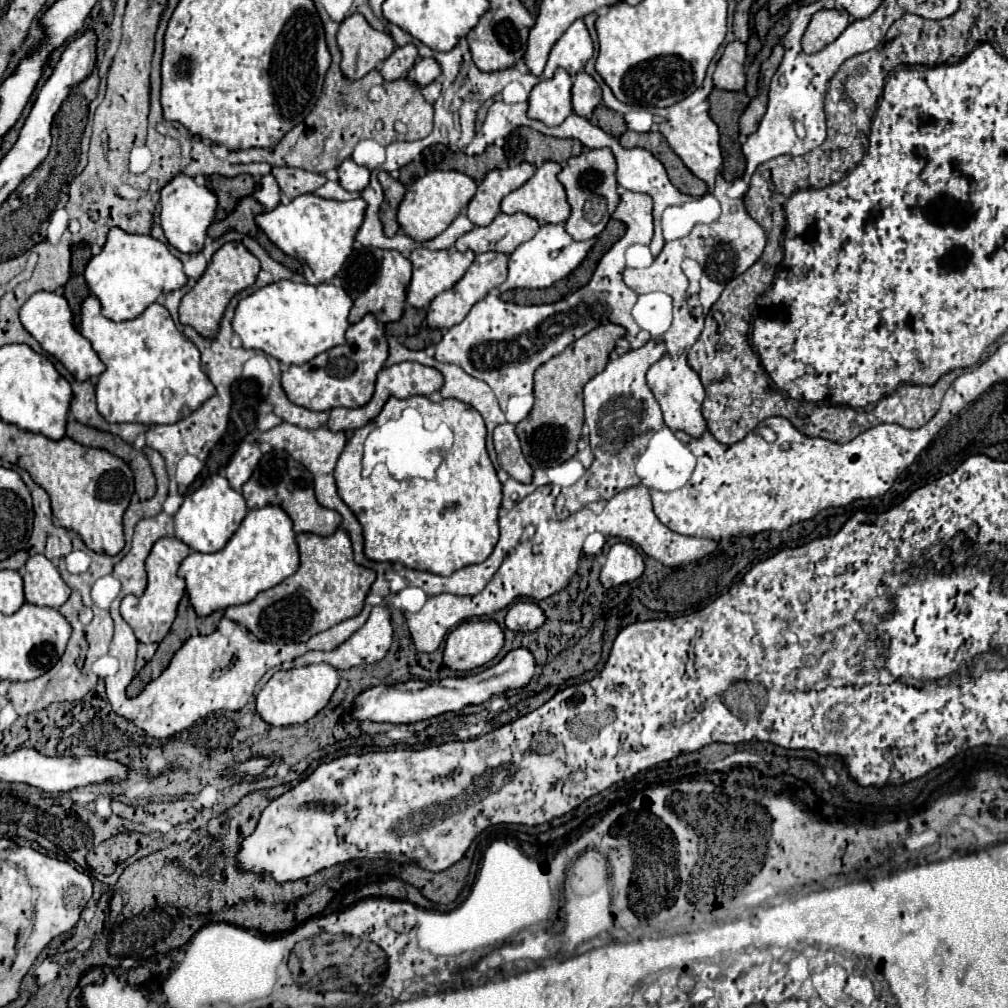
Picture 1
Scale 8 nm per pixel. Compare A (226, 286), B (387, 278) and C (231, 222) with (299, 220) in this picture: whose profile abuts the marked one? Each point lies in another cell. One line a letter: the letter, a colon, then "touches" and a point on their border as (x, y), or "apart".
A: apart
B: touches (344, 262)
C: touches (256, 222)

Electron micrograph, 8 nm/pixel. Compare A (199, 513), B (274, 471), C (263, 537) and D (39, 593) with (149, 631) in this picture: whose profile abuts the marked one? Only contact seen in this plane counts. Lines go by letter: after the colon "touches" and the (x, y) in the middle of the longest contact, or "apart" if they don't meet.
A: touches (182, 541)
B: apart
C: touches (178, 570)
D: apart

